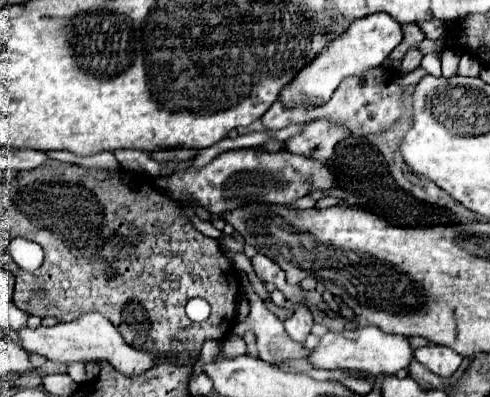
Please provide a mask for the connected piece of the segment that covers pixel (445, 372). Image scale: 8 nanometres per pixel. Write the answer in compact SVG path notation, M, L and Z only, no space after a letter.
M423 346L415 350L415 358L433 374L449 378L457 372L457 368L463 362L463 356L447 346Z

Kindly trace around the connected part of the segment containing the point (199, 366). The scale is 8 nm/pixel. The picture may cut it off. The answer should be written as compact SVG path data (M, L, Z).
M207 340L201 350L200 357L193 367L192 378L201 374L203 367L213 361L214 357L219 353L221 344L216 340Z

